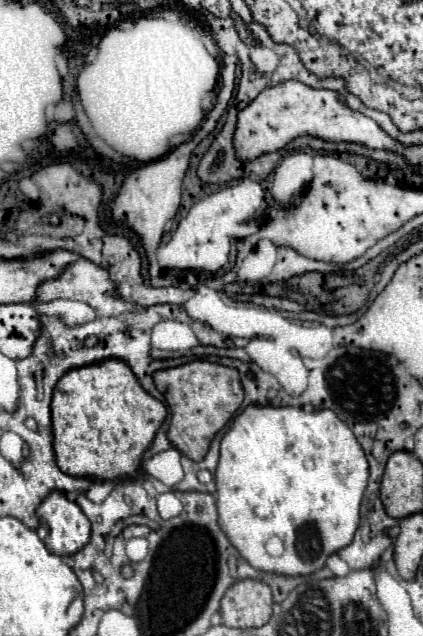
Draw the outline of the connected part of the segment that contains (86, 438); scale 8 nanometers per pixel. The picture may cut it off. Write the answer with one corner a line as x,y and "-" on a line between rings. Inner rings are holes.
120,358
68,370
52,392
54,454
62,472
114,480
136,476
140,460
166,418
166,406
150,396

